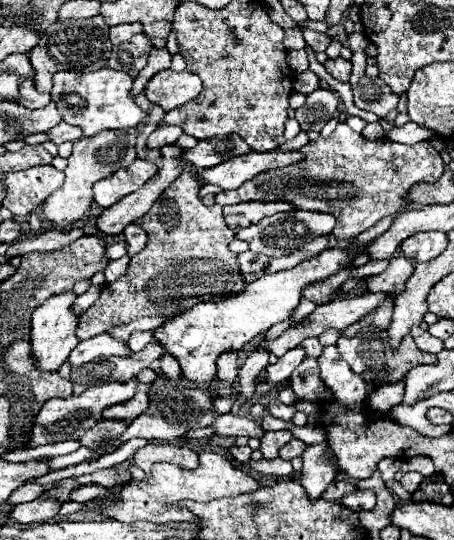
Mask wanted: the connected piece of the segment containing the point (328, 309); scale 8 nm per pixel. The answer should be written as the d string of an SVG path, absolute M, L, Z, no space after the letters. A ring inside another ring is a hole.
M369 292L369 294L359 294L359 296L353 296L353 298L335 298L335 300L327 302L327 304L317 306L309 316L305 316L299 324L295 324L295 326L287 328L279 338L275 338L275 340L267 340L267 338L259 340L255 348L263 348L263 350L267 350L269 354L275 354L275 356L279 358L279 356L283 356L285 352L289 352L291 348L297 348L305 338L321 336L327 328L345 330L345 328L347 328L347 326L351 326L353 322L359 322L365 314L373 312L373 310L375 310L375 306L377 306L381 300L385 300L385 298L387 298L387 294L383 294L383 292L379 292L379 294L373 294L373 292Z

